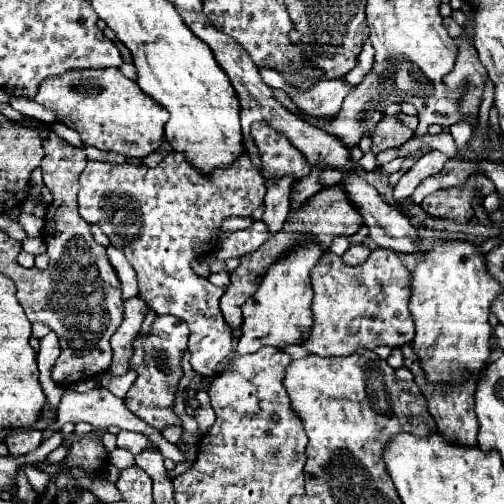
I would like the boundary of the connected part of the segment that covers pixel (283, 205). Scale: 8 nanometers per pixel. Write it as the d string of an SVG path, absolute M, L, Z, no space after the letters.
M285 176L277 182L267 182L267 194L265 194L265 214L263 222L269 228L269 236L275 236L289 214L289 192L293 184L293 176Z

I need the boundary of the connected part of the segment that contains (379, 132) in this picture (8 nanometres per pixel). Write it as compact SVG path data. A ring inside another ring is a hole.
M383 116L373 134L371 150L379 154L389 148L399 148L401 142L407 142L409 138L411 138L411 130L407 126L403 126L395 116Z

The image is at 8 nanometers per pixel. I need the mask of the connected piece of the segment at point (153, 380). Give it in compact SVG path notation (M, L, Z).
M159 316L155 318L147 338L133 340L131 368L135 368L139 376L127 392L127 408L157 430L163 430L169 424L181 424L181 420L173 414L171 406L179 380L183 376L181 356L187 348L187 338L189 338L189 328L185 326L185 322L181 322L181 318Z

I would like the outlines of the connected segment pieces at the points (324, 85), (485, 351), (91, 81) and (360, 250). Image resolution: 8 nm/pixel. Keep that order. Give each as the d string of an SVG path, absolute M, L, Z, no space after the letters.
M345 76L333 80L321 80L309 92L297 92L289 84L283 86L283 90L297 104L297 108L311 116L335 116L337 110L341 110L341 102L345 100L345 94L349 94L349 90L353 88L355 86L349 84Z
M435 240L411 272L409 310L415 320L413 348L431 382L461 382L465 370L479 378L491 352L489 306L503 294L503 286L489 272L481 248L467 240Z
M119 68L69 70L57 78L47 78L41 82L33 100L57 112L57 118L65 126L79 132L83 144L137 158L149 156L161 146L163 126L169 118L169 114L133 80L125 78Z
M355 244L355 246L349 246L349 250L341 256L341 260L343 260L347 266L357 266L357 264L365 262L369 254L371 254L371 250L369 250L365 244Z

